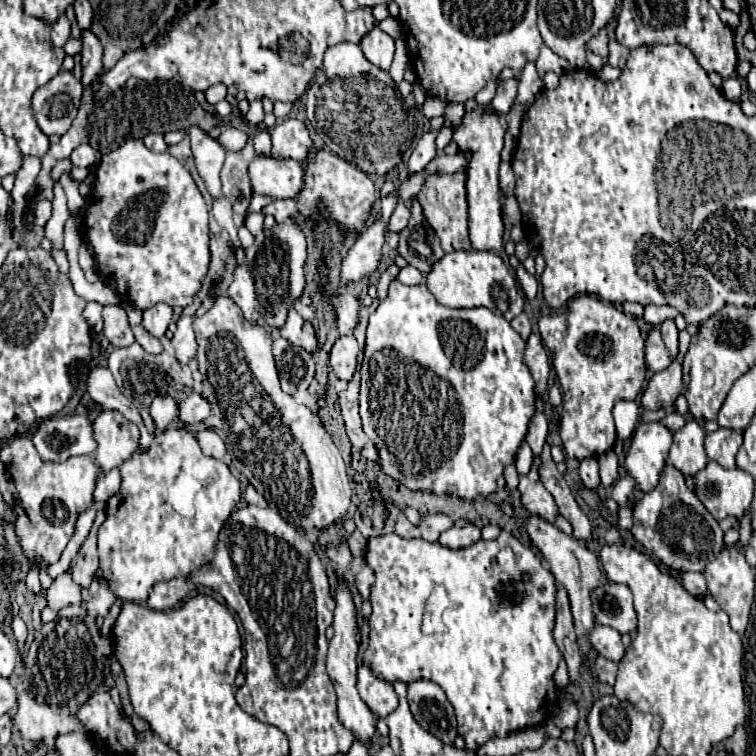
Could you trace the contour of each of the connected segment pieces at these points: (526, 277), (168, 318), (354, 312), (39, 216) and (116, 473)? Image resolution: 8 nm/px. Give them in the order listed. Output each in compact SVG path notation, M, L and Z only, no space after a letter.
M522 264L516 268L516 276L518 276L518 280L520 280L520 286L522 286L524 294L526 294L528 298L534 298L534 296L536 296L536 290L538 290L538 280L536 280L534 276L530 276Z
M156 304L154 308L144 310L142 326L156 338L162 338L166 334L170 322L172 322L172 308L168 304Z
M340 290L334 298L330 298L332 304L338 308L336 322L340 334L352 334L354 328L358 326L358 310L360 302L356 296L352 296L348 290Z
M42 200L34 206L34 212L32 212L32 224L36 226L44 226L48 220L50 220L50 214L52 214L52 204L48 200Z
M114 468L108 474L104 474L94 490L94 498L98 502L108 502L112 496L118 496L120 492L120 470Z

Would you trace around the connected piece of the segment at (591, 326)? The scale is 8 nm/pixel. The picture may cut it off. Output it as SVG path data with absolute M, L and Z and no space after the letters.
M578 296L570 300L564 312L552 312L538 320L538 330L544 346L552 354L552 366L556 370L562 388L562 416L560 416L560 438L568 458L600 458L612 450L616 442L616 426L612 408L618 400L638 400L646 384L646 362L644 362L644 340L640 328L632 316L616 310L612 304L598 300L596 296Z

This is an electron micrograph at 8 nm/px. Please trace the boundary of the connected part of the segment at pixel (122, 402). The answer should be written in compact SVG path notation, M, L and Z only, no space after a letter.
M100 366L92 368L90 374L88 374L86 384L88 384L88 394L92 396L94 402L98 402L102 408L122 412L130 422L134 422L138 426L138 430L140 430L140 448L138 448L138 452L146 452L150 442L152 442L152 434L146 430L138 408L118 390L110 370L100 368Z

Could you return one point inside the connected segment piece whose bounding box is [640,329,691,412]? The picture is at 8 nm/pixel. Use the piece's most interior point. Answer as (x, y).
(663, 388)

